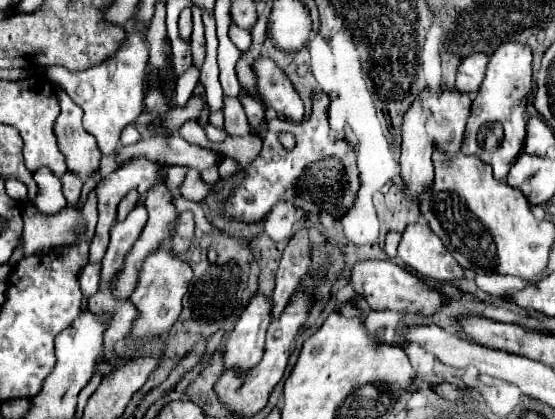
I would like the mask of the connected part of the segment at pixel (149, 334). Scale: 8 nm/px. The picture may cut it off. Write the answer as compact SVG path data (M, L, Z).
M160 247L156 253L152 253L142 263L138 287L130 297L130 301L140 311L140 319L134 321L134 337L130 337L128 343L136 341L136 339L152 341L170 329L170 325L178 319L178 315L182 311L182 297L188 291L190 279L192 279L190 263L186 259L178 257L174 251L168 251L168 247Z

